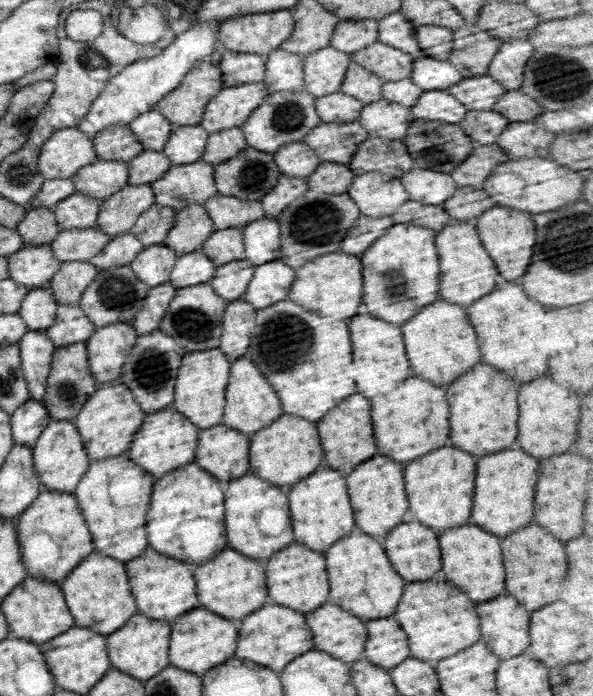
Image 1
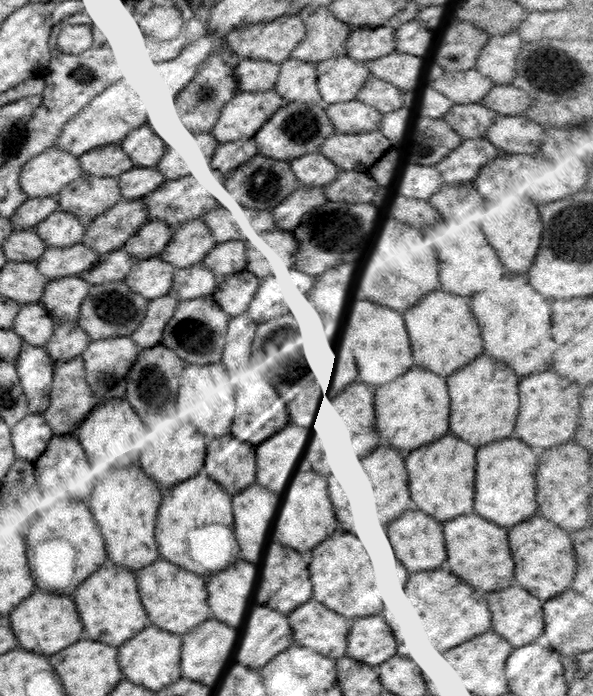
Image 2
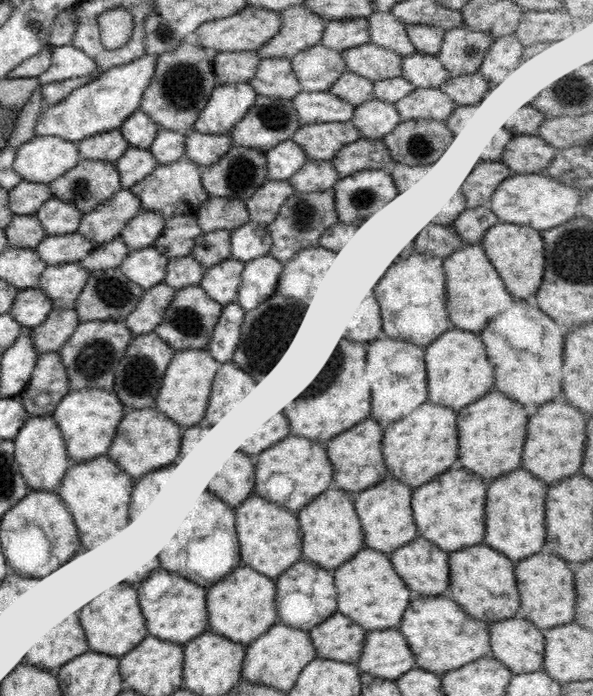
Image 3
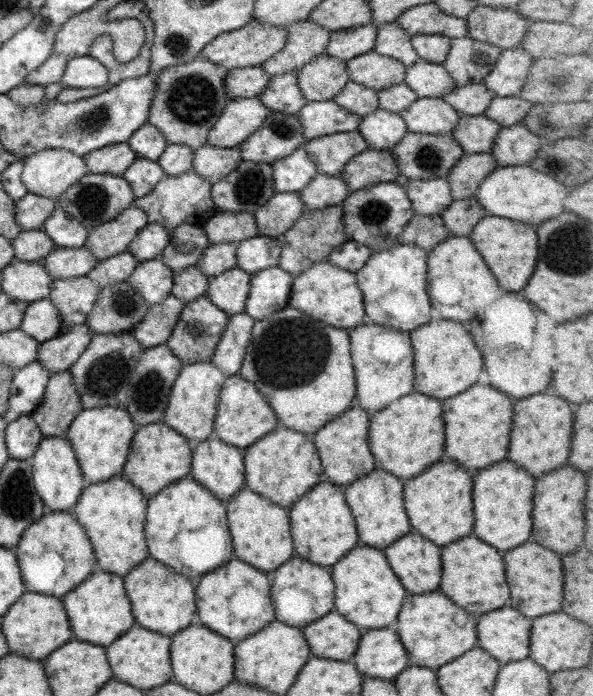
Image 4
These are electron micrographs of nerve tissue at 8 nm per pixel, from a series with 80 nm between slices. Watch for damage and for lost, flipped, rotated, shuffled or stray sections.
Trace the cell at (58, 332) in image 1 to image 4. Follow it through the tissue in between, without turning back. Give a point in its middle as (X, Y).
(56, 356)

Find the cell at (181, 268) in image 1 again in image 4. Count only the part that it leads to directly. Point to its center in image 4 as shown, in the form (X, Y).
(187, 285)

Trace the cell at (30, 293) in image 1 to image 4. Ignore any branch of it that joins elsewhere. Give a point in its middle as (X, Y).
(42, 322)

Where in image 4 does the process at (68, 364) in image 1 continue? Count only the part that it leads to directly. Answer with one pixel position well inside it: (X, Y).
(60, 405)

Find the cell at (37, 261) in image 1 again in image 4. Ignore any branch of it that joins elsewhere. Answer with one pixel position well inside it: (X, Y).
(28, 282)

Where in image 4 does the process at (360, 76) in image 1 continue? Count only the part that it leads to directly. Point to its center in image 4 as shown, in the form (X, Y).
(358, 99)

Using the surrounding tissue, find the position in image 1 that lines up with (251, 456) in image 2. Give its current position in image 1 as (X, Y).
(243, 450)

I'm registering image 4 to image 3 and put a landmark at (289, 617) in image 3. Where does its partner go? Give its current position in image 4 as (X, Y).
(283, 611)

